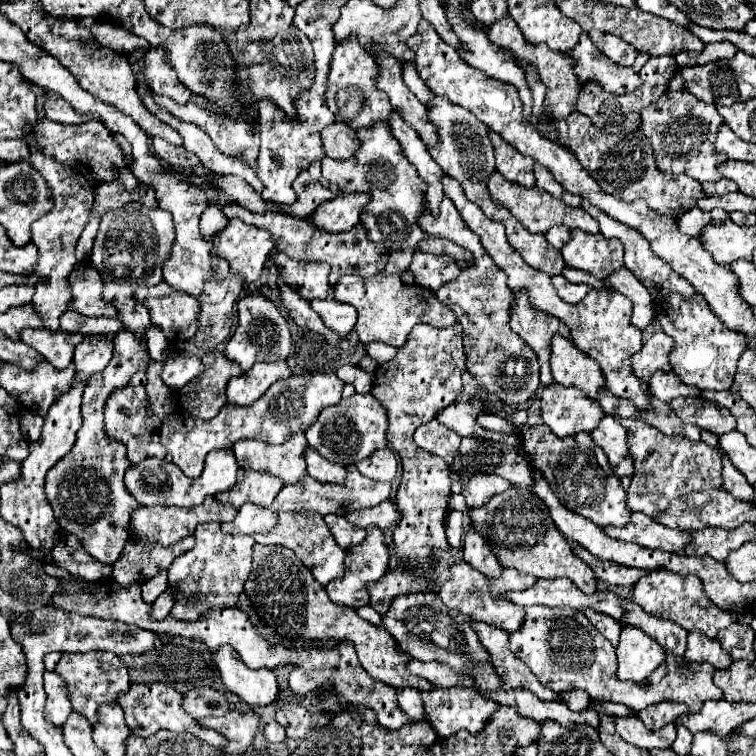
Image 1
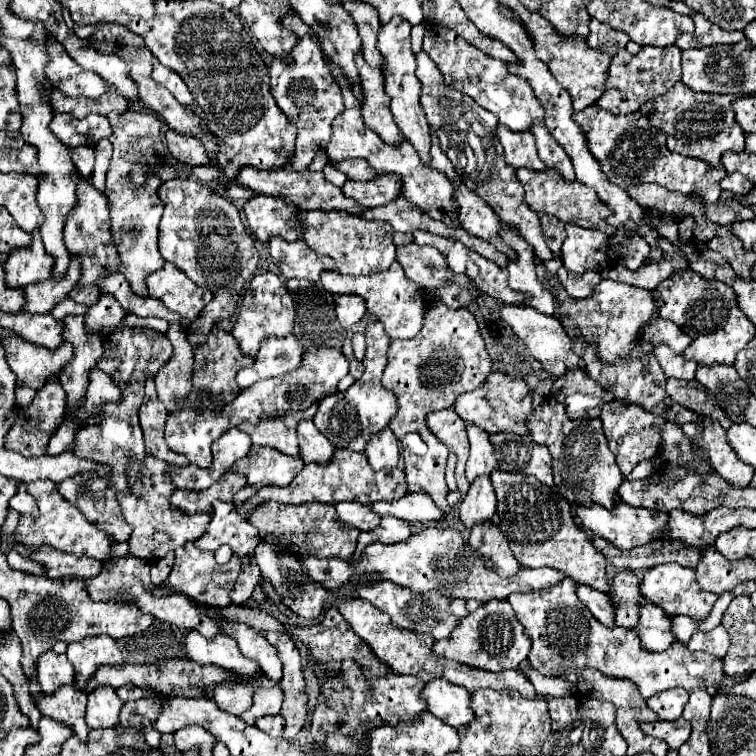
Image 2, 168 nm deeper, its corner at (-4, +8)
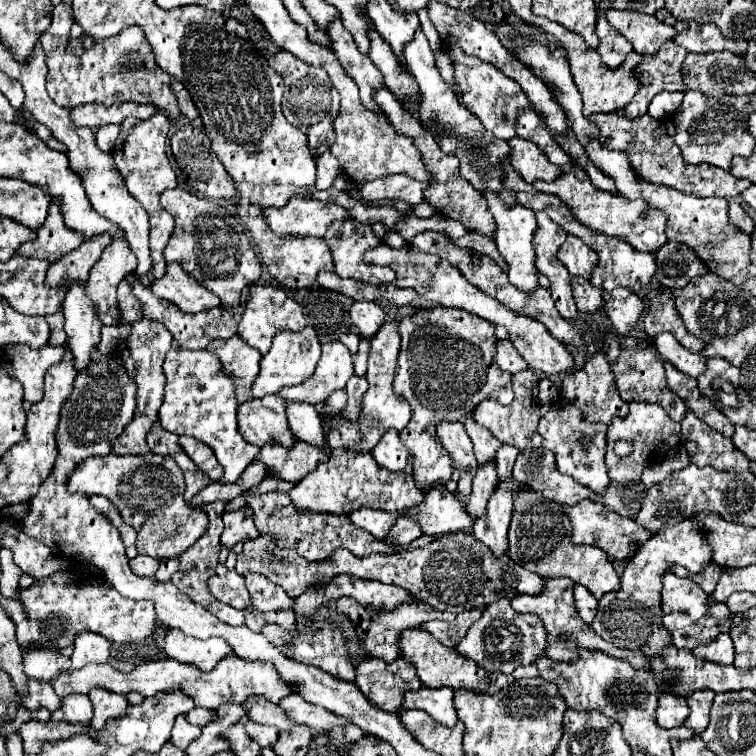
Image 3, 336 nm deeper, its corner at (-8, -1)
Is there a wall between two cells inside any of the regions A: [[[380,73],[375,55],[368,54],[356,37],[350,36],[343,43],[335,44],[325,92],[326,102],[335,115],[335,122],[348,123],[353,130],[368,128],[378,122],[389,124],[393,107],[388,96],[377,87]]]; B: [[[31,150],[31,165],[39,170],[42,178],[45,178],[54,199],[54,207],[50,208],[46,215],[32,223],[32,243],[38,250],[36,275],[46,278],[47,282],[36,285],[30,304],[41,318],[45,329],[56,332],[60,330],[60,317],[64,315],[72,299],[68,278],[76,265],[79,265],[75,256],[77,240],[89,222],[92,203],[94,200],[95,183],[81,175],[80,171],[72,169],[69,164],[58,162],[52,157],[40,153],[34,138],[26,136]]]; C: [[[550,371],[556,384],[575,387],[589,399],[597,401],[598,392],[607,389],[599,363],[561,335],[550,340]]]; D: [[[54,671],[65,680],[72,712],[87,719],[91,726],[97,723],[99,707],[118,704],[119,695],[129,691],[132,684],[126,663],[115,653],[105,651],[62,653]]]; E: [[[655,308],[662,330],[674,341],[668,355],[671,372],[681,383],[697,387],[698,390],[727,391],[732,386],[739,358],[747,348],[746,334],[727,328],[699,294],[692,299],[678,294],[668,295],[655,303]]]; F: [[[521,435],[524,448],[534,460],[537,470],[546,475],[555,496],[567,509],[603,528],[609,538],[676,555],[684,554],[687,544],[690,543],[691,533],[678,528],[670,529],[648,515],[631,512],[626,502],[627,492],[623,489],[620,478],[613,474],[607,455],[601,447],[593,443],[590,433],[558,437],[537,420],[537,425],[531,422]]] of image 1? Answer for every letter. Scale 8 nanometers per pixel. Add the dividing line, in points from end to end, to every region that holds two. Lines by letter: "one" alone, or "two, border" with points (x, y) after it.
A: one
B: one
C: one
D: one
E: one
F: two, border (632, 512), (628, 521), (622, 526), (609, 525), (603, 528)

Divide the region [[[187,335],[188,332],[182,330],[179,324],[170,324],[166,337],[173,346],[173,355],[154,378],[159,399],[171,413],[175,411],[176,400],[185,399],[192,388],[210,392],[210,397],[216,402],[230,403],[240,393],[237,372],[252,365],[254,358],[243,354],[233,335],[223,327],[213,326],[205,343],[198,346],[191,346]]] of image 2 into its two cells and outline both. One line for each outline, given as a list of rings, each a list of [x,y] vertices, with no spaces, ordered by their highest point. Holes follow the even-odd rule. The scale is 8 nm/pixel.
[[[170,324],[166,337],[173,346],[173,355],[154,378],[158,397],[171,413],[176,400],[185,399],[192,391],[194,351],[187,335],[179,324]]]
[[[217,325],[209,330],[205,343],[192,346],[192,349],[194,351],[192,388],[210,392],[210,397],[216,402],[230,403],[233,401],[235,396],[240,393],[236,381],[237,372],[252,365],[254,358],[243,354],[233,335]]]

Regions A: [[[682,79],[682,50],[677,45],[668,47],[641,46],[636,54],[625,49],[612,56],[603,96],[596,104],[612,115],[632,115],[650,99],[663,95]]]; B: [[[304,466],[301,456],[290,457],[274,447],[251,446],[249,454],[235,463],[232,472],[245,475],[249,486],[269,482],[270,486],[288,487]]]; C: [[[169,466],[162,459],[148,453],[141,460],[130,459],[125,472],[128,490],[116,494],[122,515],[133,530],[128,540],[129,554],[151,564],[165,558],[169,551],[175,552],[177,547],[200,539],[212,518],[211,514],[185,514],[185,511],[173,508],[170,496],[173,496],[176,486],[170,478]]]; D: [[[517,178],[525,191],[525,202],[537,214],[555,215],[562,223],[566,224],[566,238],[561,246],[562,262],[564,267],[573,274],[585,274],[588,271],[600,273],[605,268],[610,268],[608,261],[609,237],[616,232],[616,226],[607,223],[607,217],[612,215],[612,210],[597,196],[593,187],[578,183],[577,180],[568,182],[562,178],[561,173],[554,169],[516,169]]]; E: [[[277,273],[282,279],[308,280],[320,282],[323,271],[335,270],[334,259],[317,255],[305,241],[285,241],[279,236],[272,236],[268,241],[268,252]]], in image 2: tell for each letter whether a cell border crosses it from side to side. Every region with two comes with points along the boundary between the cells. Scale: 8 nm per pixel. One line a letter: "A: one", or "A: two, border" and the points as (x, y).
A: one
B: one
C: one
D: two, border (566, 224), (572, 223), (585, 228), (599, 229), (609, 236)
E: one

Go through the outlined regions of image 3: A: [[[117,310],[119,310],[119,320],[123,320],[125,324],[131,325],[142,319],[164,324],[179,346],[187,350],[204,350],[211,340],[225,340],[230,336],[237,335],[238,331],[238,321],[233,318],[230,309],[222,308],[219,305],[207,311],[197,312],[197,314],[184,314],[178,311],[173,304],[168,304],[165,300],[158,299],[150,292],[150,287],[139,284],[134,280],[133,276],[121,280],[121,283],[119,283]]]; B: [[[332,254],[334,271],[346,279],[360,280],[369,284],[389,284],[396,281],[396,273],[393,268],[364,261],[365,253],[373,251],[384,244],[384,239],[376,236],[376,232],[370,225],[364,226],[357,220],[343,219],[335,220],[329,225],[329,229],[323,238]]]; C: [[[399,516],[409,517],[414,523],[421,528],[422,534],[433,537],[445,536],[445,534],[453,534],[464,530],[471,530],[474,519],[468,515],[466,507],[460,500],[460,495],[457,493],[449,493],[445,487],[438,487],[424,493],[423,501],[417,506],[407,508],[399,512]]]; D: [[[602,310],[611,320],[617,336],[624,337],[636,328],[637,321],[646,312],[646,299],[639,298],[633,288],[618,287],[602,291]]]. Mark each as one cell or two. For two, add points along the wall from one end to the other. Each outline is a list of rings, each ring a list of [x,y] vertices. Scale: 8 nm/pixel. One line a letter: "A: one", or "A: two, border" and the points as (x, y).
A: two, border (127, 278), (129, 290), (139, 304), (143, 318)
B: one
C: one
D: one

